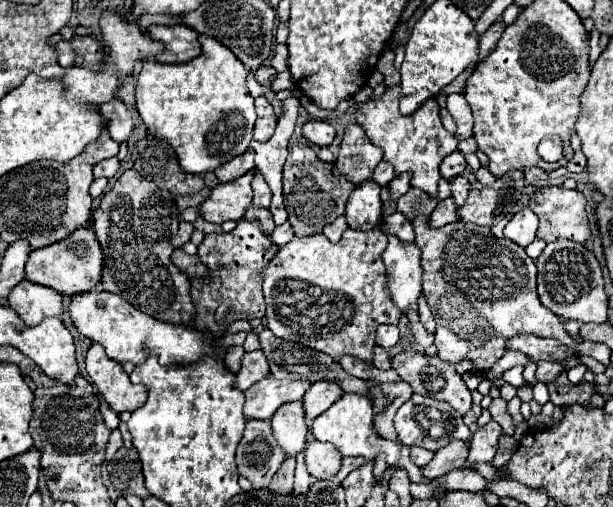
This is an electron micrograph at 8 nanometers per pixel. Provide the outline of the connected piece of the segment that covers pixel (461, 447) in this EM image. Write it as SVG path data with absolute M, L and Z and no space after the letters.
M459 441L449 443L447 447L443 447L443 449L439 449L435 453L435 457L431 459L429 465L421 467L423 477L427 481L433 481L433 479L437 479L437 477L441 477L441 475L445 475L445 473L449 473L453 469L463 467L463 463L467 459L467 451L469 449L467 449L465 443L459 443Z

